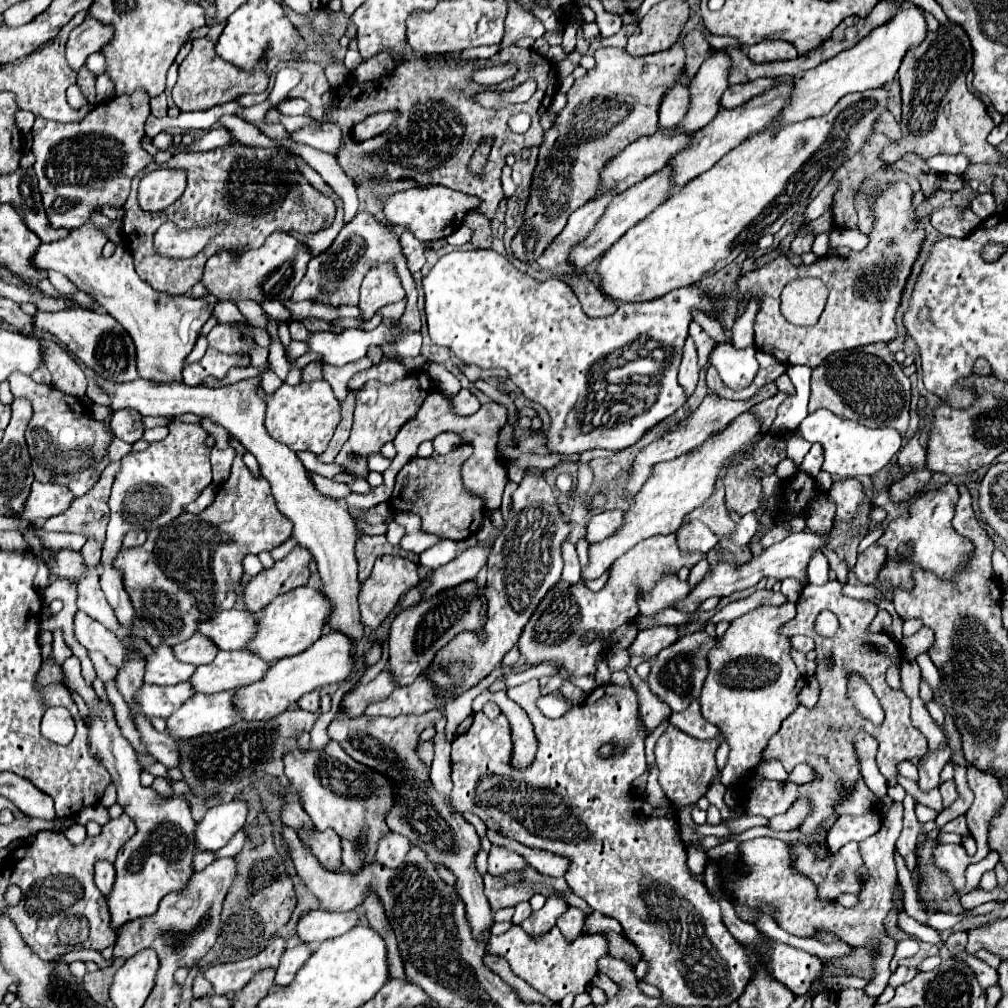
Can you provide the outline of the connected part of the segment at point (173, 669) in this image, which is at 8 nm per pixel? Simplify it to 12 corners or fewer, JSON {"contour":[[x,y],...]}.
{"contour":[[160,644],[146,660],[146,684],[186,682],[198,666]]}

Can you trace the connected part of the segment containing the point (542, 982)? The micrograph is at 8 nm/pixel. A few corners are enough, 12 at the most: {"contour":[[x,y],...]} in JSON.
{"contour":[[604,934],[490,936],[516,976],[552,1002],[582,994],[610,952]]}

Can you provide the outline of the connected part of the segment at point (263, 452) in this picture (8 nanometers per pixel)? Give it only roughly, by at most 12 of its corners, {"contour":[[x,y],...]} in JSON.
{"contour":[[98,378],[112,410],[192,412],[260,464],[336,612],[362,638],[356,524],[268,434],[260,378],[210,390]]}

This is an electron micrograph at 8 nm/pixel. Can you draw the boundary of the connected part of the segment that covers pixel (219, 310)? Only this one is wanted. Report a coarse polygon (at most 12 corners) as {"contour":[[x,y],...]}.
{"contour":[[232,302],[214,304],[218,322],[246,322]]}

